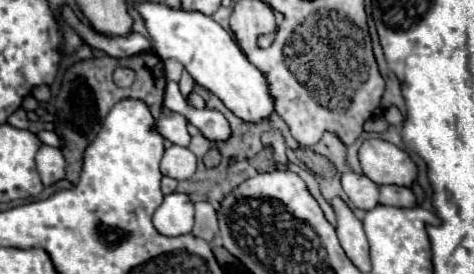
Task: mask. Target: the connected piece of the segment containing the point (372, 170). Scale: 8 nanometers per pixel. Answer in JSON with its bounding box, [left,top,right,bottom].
[358,137,416,187]

